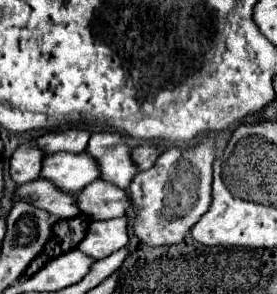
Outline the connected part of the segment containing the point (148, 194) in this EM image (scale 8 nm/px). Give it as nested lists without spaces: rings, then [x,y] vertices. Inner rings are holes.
[[[206,135],[206,139],[202,139],[192,149],[176,149],[176,147],[166,149],[150,171],[142,171],[132,179],[128,191],[130,191],[130,199],[132,199],[132,209],[136,213],[134,235],[140,239],[140,243],[144,243],[148,247],[168,247],[168,245],[178,245],[186,239],[190,229],[198,223],[198,219],[210,207],[212,161],[214,161],[214,137]]]

